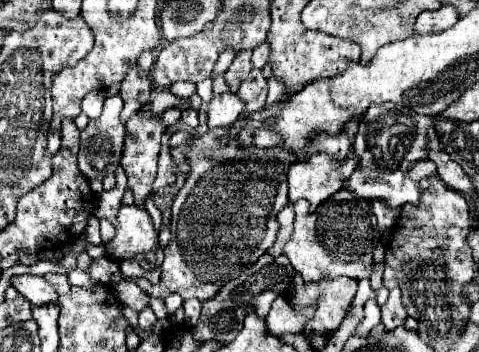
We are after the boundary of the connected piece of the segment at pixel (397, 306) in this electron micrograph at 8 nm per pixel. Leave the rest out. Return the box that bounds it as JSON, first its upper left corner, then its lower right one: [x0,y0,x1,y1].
[382,290,406,330]

